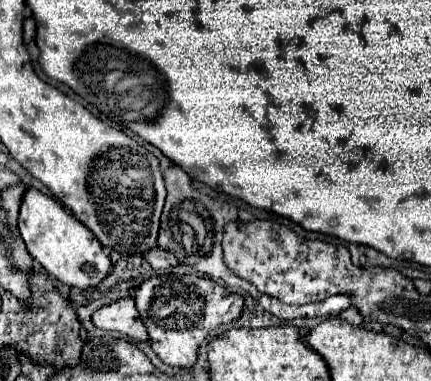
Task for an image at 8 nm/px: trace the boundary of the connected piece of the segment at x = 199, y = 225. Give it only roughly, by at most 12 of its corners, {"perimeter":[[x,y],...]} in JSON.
{"perimeter":[[178,165],[164,173],[168,197],[158,247],[240,287],[222,261],[222,233],[238,219],[230,201],[202,197]]}

